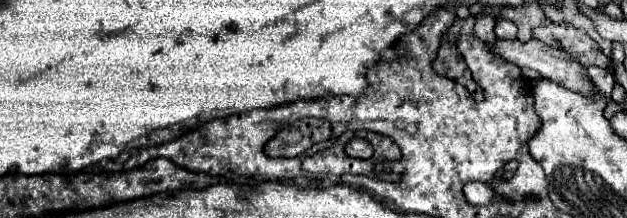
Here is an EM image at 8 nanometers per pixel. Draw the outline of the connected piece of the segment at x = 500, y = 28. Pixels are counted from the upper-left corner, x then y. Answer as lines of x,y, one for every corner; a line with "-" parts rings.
497,20
497,24
495,24
495,34
501,38
501,40
505,40
505,38
515,38
517,36
517,26
513,24
513,22
509,22
509,20

